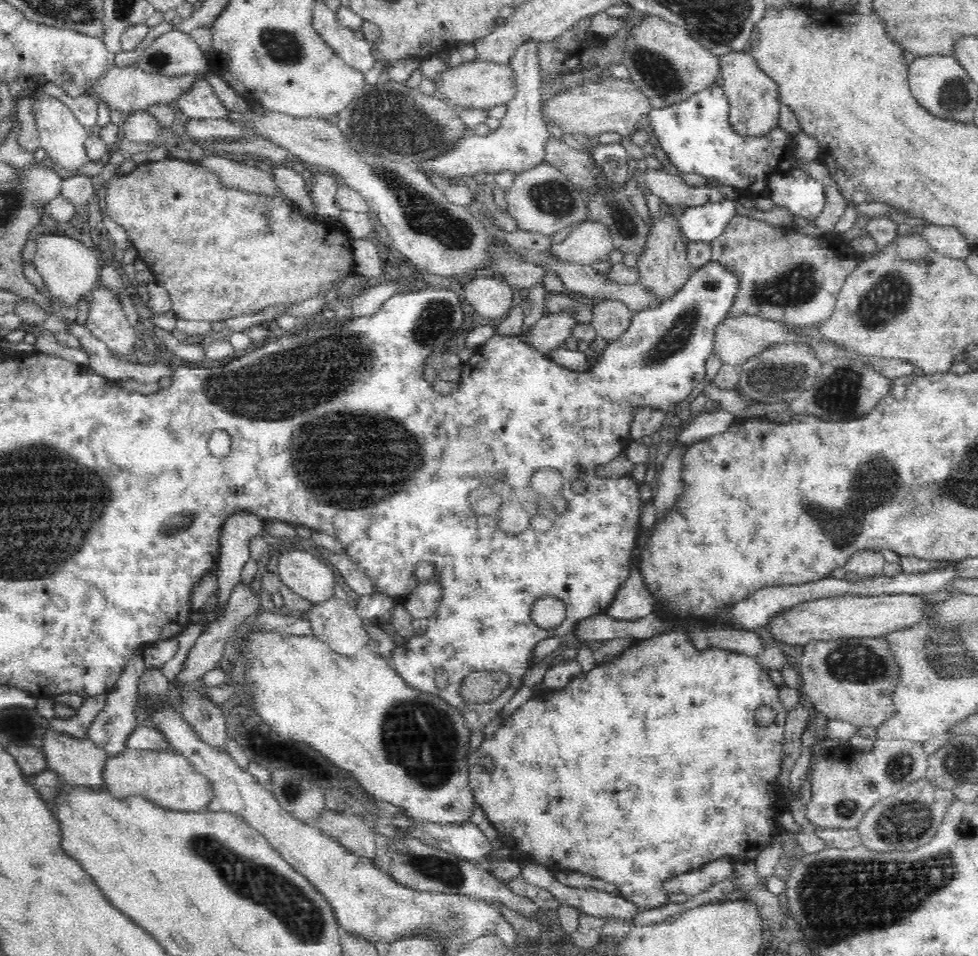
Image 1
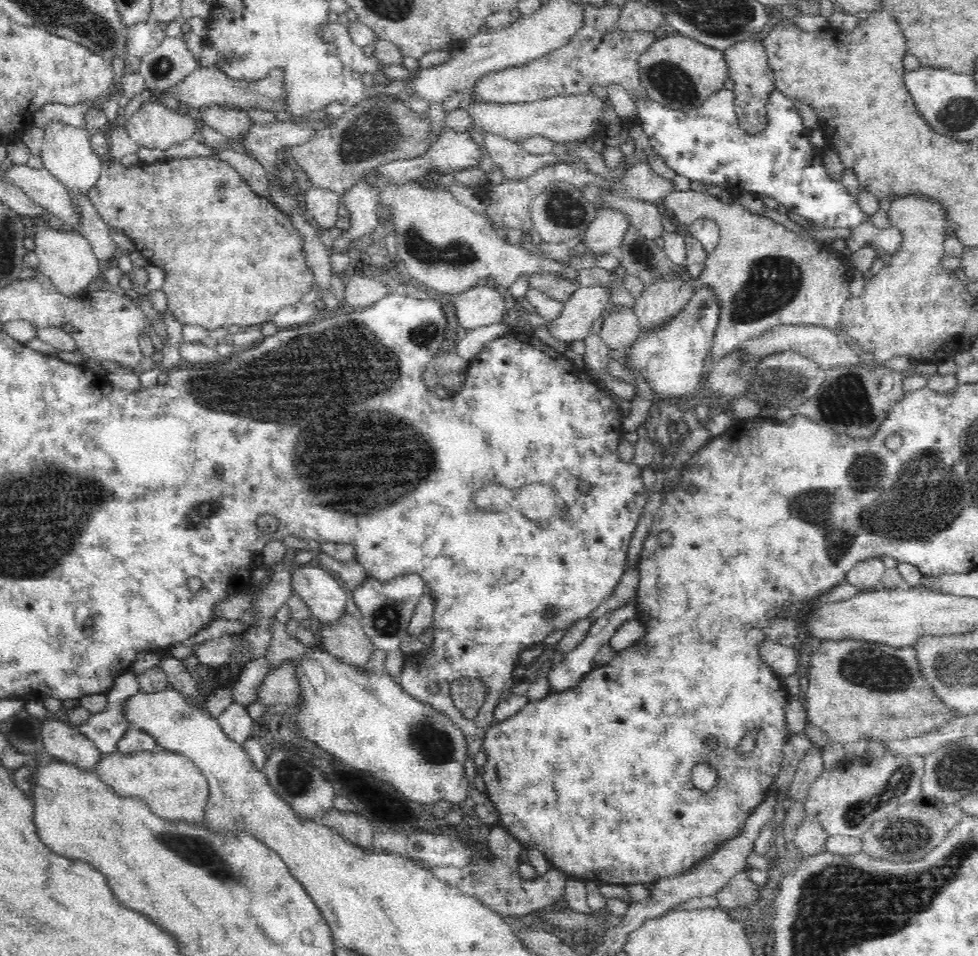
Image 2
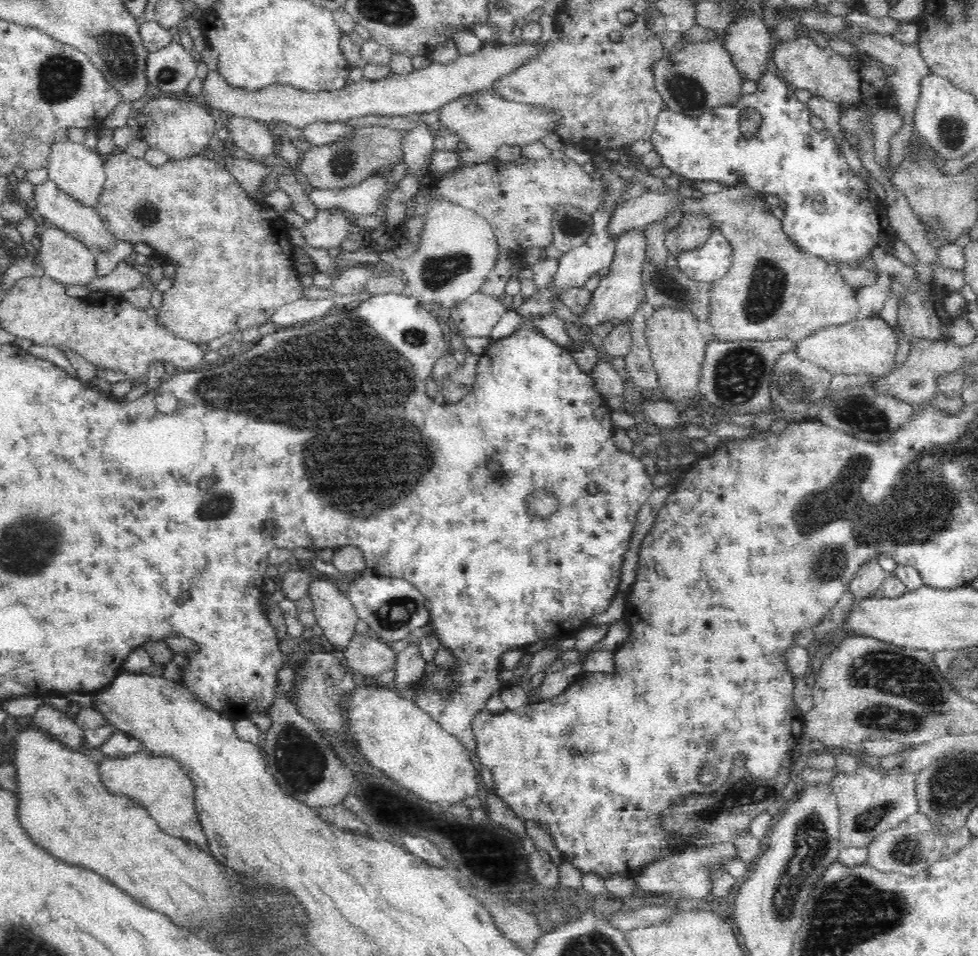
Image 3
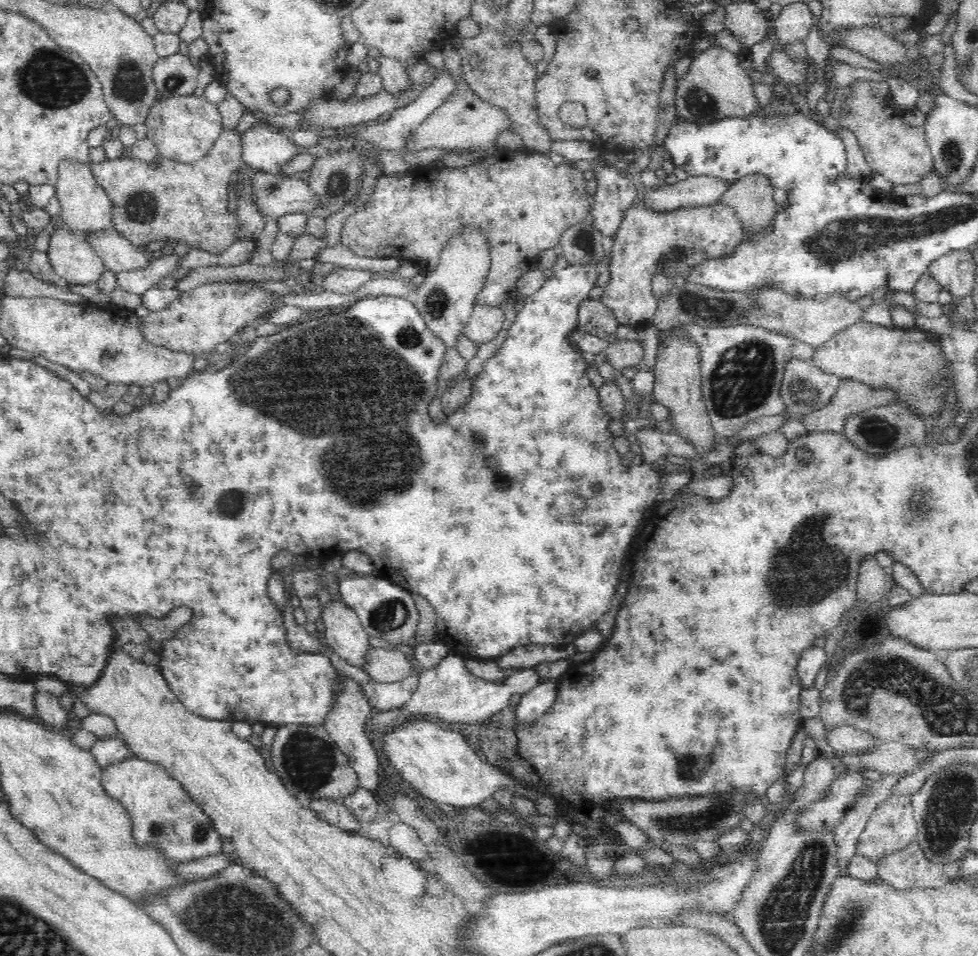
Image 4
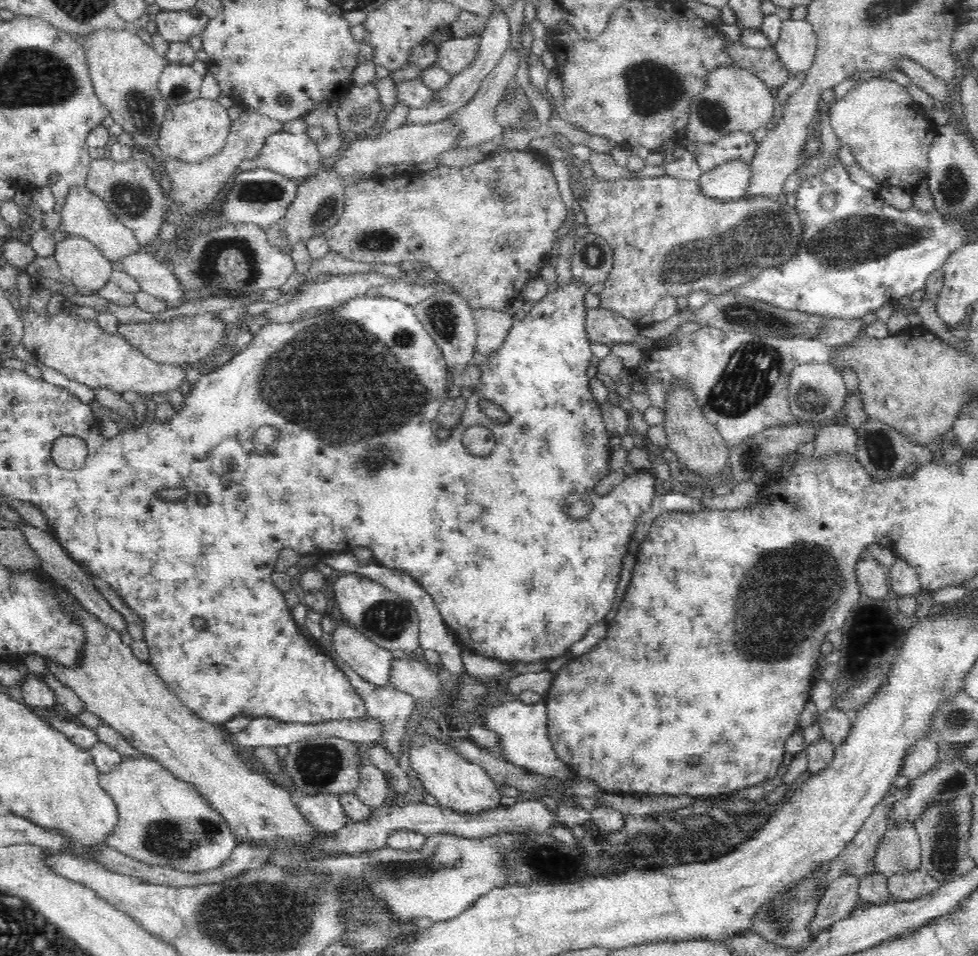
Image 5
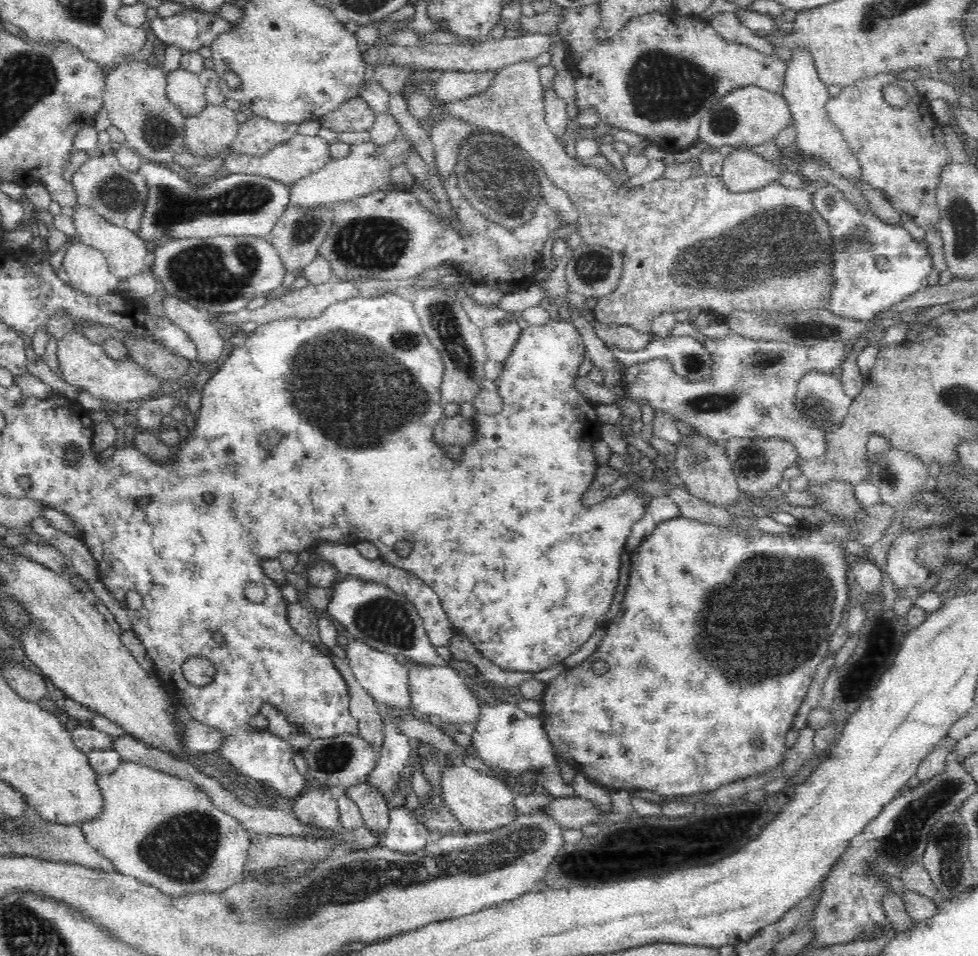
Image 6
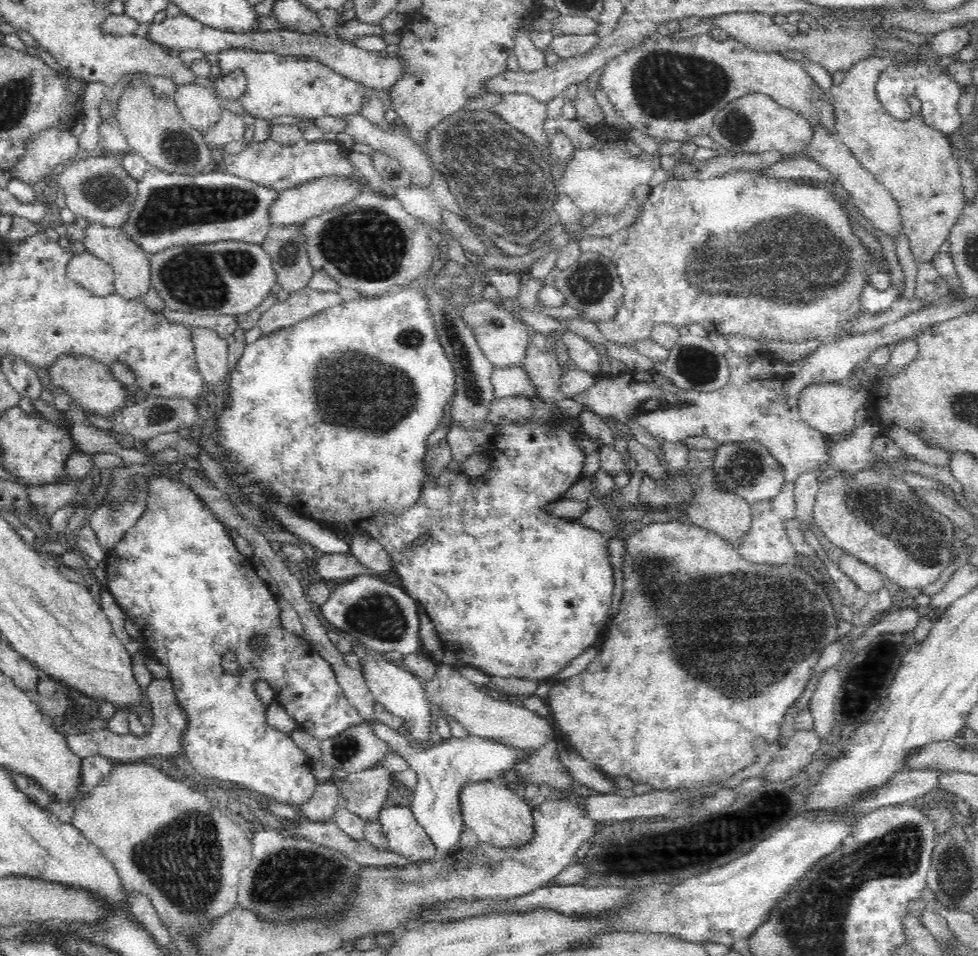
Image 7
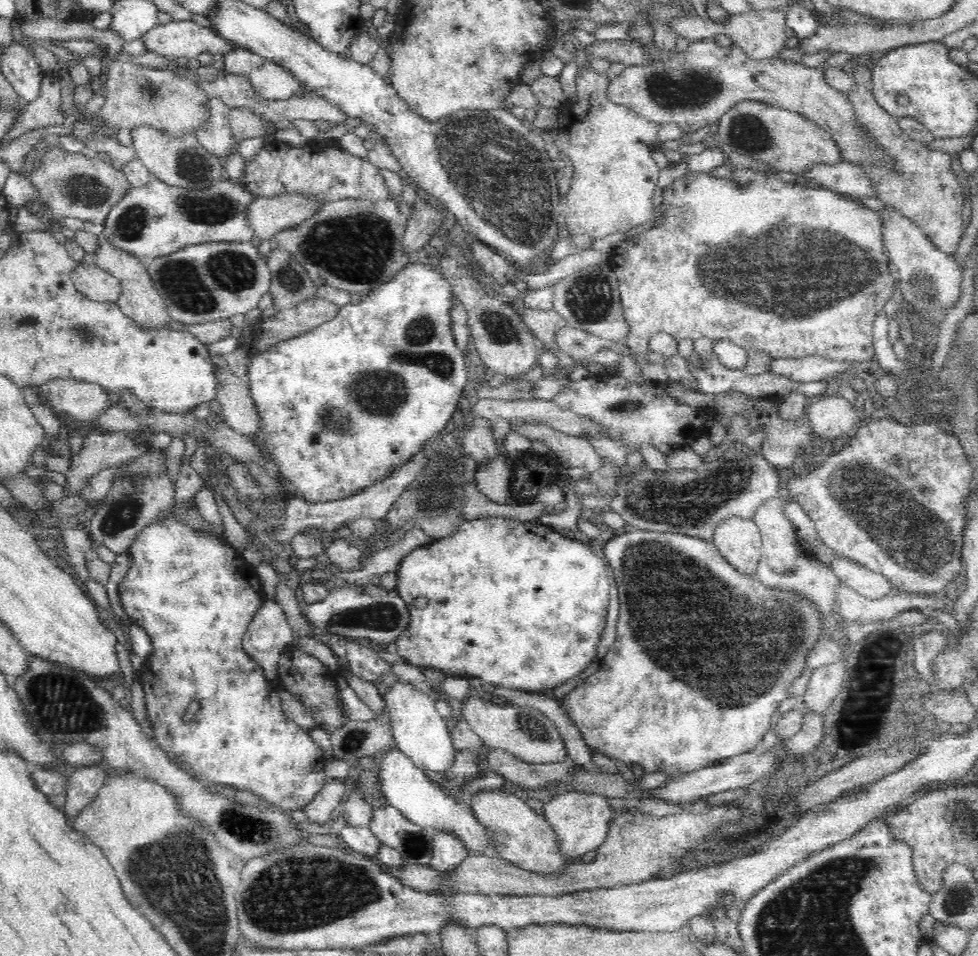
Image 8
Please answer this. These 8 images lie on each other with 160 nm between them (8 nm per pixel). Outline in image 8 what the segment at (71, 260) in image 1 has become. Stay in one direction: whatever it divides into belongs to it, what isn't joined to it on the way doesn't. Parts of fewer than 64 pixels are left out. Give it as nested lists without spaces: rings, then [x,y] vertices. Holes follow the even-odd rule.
[[[79,263],[74,269],[71,279],[78,293],[82,294],[86,299],[90,299],[96,303],[116,303],[120,298],[120,294],[122,294],[120,281],[97,265],[88,267]]]

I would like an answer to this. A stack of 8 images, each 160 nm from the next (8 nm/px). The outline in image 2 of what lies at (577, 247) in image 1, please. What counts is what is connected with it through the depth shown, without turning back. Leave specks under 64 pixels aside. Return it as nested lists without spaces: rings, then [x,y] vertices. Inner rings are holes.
[[[602,208],[597,211],[582,239],[585,239],[586,246],[591,252],[603,255],[612,248],[621,246],[630,225],[632,225],[630,219],[623,210]]]

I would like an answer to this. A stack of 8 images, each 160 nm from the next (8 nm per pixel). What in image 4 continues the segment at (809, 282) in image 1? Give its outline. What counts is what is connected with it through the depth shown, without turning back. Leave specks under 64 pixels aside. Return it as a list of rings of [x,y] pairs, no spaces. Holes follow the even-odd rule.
[[[754,172],[732,183],[721,198],[721,203],[731,206],[745,228],[749,228],[752,240],[770,233],[773,221],[780,218],[774,189],[769,176]],[[760,290],[756,294],[748,295],[750,299],[756,301],[757,306],[761,308],[759,313],[754,313],[747,320],[748,325],[760,326],[772,332],[782,333],[796,340],[801,340],[816,349],[823,347],[824,344],[830,342],[839,332],[846,327],[852,326],[863,320],[863,310],[857,302],[849,302],[843,300],[841,296],[832,296],[826,302],[817,302],[817,300],[793,300],[788,294],[784,294],[782,290]]]

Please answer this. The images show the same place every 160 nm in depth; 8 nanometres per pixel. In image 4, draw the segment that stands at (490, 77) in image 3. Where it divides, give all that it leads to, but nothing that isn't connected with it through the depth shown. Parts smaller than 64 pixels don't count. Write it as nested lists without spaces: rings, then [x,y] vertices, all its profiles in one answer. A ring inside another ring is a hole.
[[[416,85],[410,94],[404,94],[402,98],[395,98],[392,94],[382,90],[380,94],[372,98],[359,101],[356,101],[354,97],[345,101],[331,98],[316,99],[310,102],[305,118],[309,124],[314,124],[314,126],[328,126],[328,128],[335,129],[376,121],[382,114],[389,115],[396,108],[402,108],[418,99],[424,88],[426,87]]]

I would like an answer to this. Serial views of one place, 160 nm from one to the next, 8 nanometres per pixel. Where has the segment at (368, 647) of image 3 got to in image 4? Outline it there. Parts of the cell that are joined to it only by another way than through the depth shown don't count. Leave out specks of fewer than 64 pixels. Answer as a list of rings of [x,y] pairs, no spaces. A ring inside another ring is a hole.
[[[372,647],[367,654],[365,671],[376,682],[396,682],[409,677],[418,668],[414,660],[396,650],[376,649]]]

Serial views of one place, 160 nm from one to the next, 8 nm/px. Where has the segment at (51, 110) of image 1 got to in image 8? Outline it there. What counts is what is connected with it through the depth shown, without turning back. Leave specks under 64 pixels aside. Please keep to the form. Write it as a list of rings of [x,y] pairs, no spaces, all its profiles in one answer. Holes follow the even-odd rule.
[[[100,235],[99,249],[95,254],[95,264],[120,281],[122,294],[120,294],[120,298],[116,303],[126,317],[134,320],[134,323],[144,329],[144,331],[159,331],[166,327],[169,328],[170,321],[172,320],[169,315],[169,308],[157,294],[152,277],[149,275],[147,268],[140,263],[138,257],[116,248],[108,243],[104,236]]]

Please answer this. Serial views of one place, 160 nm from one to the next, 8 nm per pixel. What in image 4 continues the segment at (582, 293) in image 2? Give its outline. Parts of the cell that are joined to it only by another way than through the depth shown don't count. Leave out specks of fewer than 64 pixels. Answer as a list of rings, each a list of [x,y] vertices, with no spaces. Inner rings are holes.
[[[635,179],[638,196],[608,243],[608,270],[610,279],[605,286],[601,302],[614,311],[622,325],[640,330],[650,324],[658,303],[652,297],[656,275],[664,275],[676,283],[684,282],[696,264],[708,259],[727,259],[738,245],[754,236],[741,223],[736,211],[721,202],[711,205],[690,206],[674,210],[654,210],[645,204],[645,196],[654,191]]]

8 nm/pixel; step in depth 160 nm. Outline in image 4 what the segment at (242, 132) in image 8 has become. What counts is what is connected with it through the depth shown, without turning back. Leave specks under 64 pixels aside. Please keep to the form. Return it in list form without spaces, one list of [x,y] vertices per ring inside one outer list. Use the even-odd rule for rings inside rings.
[[[191,95],[159,98],[145,122],[147,138],[154,142],[163,159],[196,163],[212,150],[224,130],[221,118],[217,105],[203,97]]]

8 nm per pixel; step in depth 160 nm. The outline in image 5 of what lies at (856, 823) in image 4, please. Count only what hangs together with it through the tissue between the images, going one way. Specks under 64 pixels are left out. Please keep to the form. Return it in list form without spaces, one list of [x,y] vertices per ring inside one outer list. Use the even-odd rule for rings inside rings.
[[[842,875],[829,886],[825,886],[816,906],[816,914],[808,922],[812,939],[829,929],[835,922],[848,918],[850,913],[859,906],[861,902],[859,886],[859,879],[852,875]]]

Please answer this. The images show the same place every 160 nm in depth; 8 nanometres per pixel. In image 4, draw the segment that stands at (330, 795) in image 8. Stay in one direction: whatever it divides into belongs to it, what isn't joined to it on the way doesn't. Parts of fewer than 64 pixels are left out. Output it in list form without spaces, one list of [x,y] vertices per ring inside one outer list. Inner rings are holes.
[[[316,798],[310,800],[308,808],[312,809],[320,820],[343,831],[355,833],[363,824],[338,800]]]

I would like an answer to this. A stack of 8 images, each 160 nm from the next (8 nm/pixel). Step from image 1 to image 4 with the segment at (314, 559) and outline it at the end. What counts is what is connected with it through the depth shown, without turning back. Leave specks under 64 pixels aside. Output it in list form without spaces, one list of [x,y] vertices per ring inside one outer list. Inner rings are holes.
[[[332,601],[323,608],[319,623],[321,624],[321,630],[324,632],[324,638],[326,638],[328,646],[352,666],[358,666],[365,670],[367,654],[372,646],[370,645],[370,641],[368,641],[370,637],[361,626],[356,611],[344,603]]]

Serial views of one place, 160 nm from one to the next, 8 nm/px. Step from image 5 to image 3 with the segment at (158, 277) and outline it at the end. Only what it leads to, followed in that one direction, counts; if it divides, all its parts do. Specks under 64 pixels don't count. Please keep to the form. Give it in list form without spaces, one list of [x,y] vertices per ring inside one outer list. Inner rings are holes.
[[[52,181],[45,182],[43,185],[36,185],[34,194],[31,205],[39,220],[43,221],[46,225],[65,230],[70,236],[83,242],[95,255],[111,251],[115,244],[120,241],[113,236],[110,228],[104,224],[102,217],[96,209],[86,207],[72,199]]]

